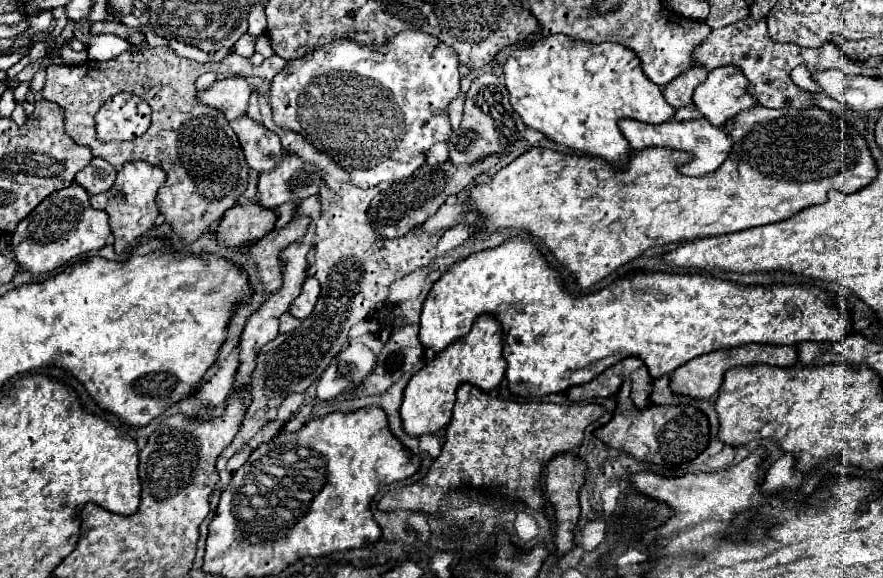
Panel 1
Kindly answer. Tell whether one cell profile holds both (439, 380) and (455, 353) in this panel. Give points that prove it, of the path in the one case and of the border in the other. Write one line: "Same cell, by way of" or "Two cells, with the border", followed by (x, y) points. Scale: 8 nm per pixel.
Same cell, by way of (446, 355)

